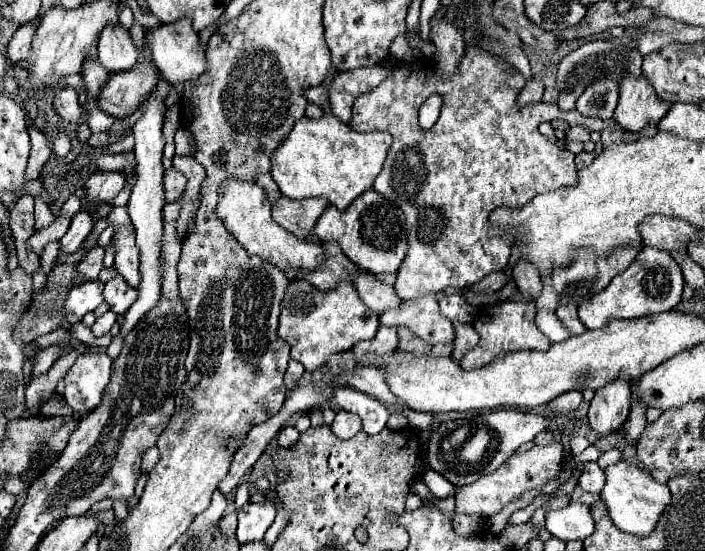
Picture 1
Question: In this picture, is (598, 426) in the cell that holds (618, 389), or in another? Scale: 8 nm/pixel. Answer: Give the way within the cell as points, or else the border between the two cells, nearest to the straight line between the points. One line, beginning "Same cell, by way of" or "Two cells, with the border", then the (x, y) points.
Same cell, by way of (604, 420)

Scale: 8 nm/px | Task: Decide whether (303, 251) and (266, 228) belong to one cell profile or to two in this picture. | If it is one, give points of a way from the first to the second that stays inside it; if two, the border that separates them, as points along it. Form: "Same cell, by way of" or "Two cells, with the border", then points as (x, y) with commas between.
Same cell, by way of (283, 245)

